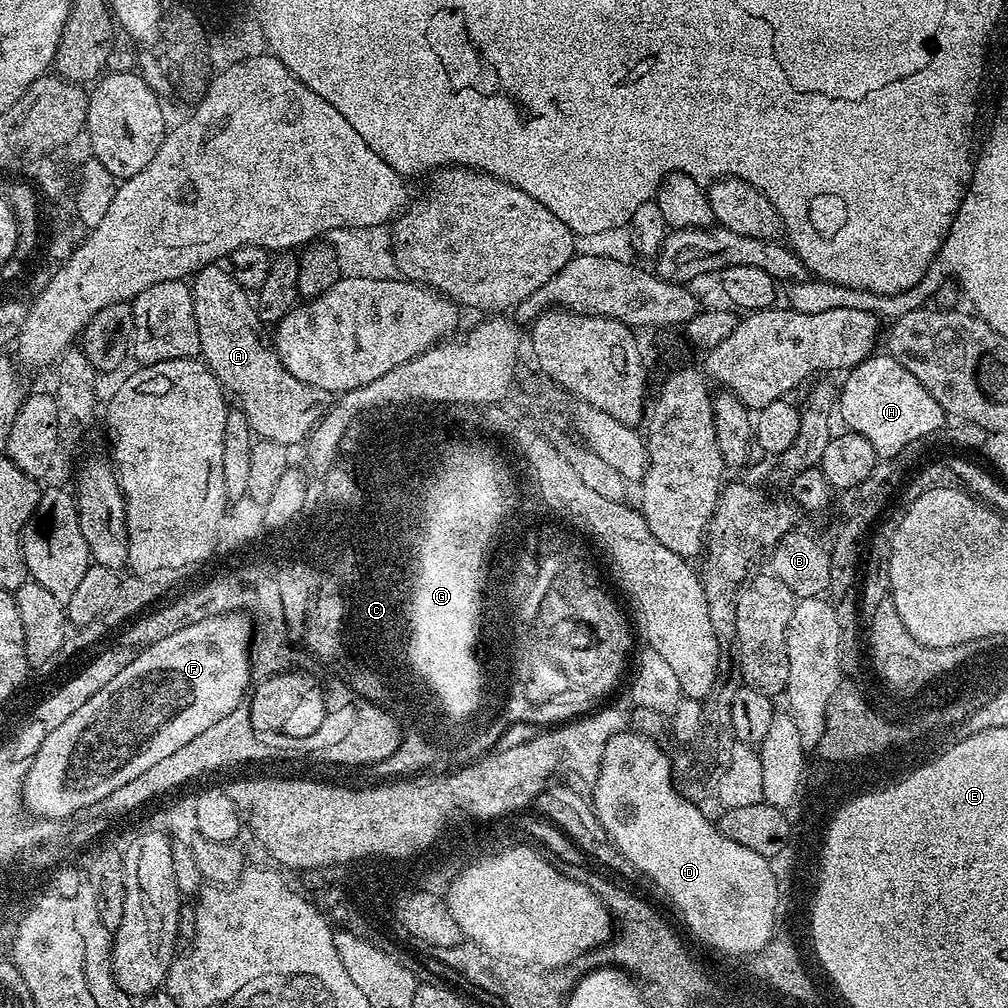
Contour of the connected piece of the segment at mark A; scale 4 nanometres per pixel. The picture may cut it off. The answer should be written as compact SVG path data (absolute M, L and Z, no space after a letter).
M221 265L202 267L190 282L192 301L194 302L194 318L198 325L201 357L208 368L219 378L227 393L235 394L239 409L247 416L253 433L261 439L282 442L289 446L301 445L319 423L323 415L332 405L333 395L326 390L318 390L298 380L284 367L275 349L264 340L264 325L260 320L259 309L250 300L251 295L243 289L232 274Z

